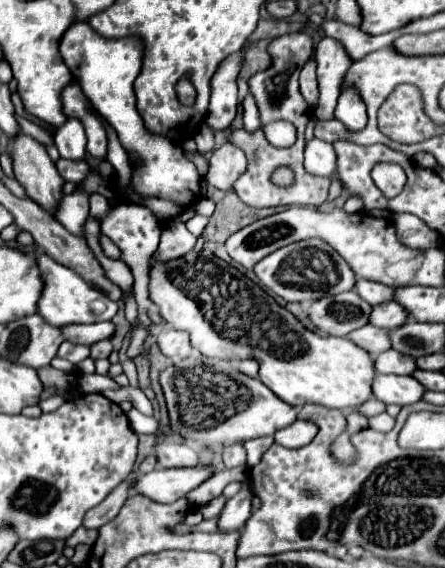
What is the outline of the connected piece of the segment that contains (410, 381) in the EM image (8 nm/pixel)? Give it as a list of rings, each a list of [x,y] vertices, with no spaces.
[[[377,375],[373,381],[373,393],[383,403],[395,403],[395,405],[413,405],[423,399],[425,387],[413,379],[413,377],[401,377],[401,375]]]

